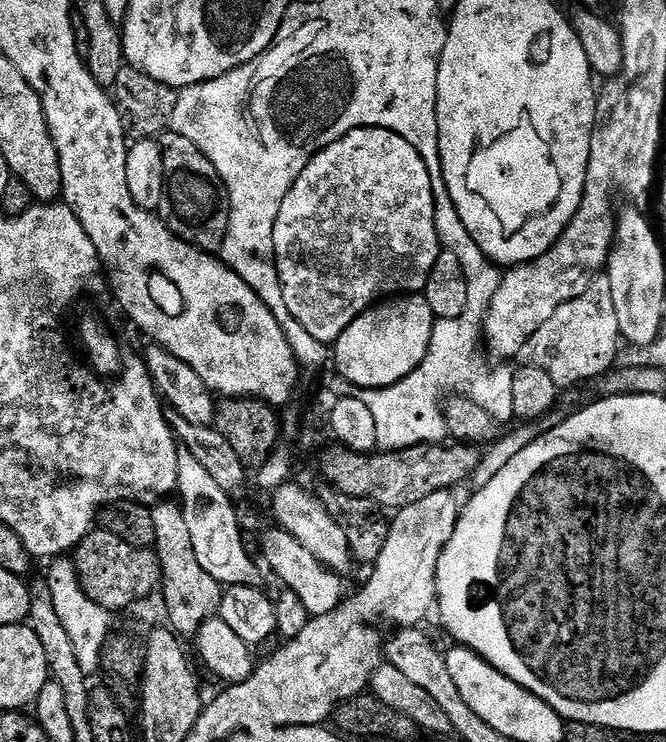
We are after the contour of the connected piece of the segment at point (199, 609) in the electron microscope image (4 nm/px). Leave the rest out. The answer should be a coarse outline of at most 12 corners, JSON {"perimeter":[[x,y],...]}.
{"perimeter":[[175,499],[151,505],[173,632],[195,637],[220,611]]}

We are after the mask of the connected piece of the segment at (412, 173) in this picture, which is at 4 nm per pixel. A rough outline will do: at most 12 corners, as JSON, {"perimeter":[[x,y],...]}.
{"perimeter":[[353,128],[286,194],[286,310],[335,345],[442,251],[426,162]]}

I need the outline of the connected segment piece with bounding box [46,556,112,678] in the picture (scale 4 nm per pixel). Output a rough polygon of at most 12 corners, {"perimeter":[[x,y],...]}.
{"perimeter":[[69,557],[46,570],[54,609],[85,676],[99,673],[111,613]]}

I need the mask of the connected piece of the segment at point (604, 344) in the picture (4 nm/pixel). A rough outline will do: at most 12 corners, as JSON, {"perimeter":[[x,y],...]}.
{"perimeter":[[610,282],[558,306],[518,360],[557,389],[599,381],[622,337]]}

